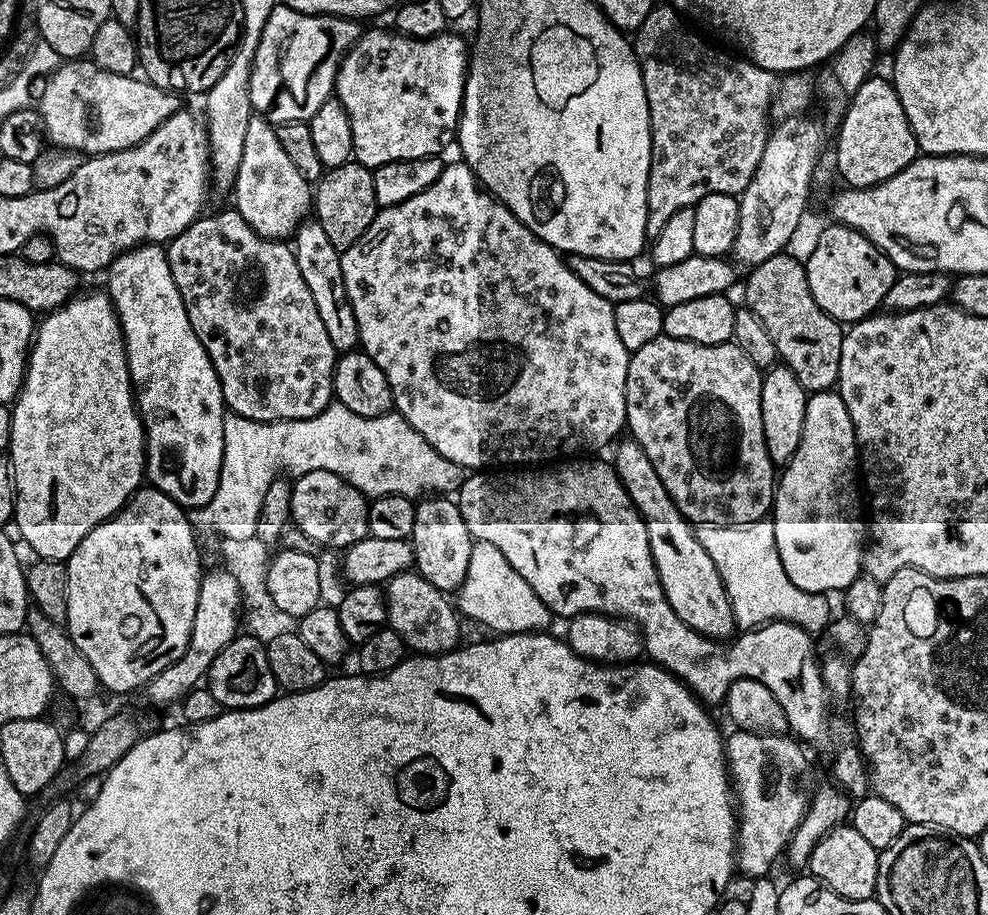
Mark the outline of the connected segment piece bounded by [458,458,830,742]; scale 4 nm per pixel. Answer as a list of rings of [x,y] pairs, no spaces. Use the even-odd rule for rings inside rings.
[[[580,458],[555,466],[536,466],[531,470],[500,470],[497,476],[492,470],[469,475],[472,477],[469,480],[467,477],[458,489],[458,503],[473,541],[485,540],[490,546],[498,546],[506,562],[510,562],[510,566],[530,582],[534,594],[546,602],[553,617],[571,618],[587,612],[600,612],[603,616],[631,622],[644,637],[645,653],[661,668],[678,677],[705,705],[723,705],[735,680],[760,680],[762,686],[778,698],[778,706],[782,706],[786,714],[789,729],[801,741],[822,739],[828,732],[830,701],[824,689],[824,679],[820,676],[813,633],[785,620],[773,620],[771,624],[741,631],[735,638],[721,642],[686,626],[686,622],[674,614],[674,606],[670,606],[662,590],[650,554],[646,522],[626,494],[615,467],[611,463],[591,464],[588,460],[591,459]]]

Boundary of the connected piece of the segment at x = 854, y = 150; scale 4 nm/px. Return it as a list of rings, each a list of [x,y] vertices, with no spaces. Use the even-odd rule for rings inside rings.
[[[879,74],[868,77],[843,109],[844,121],[836,136],[836,168],[850,188],[872,188],[883,180],[894,178],[918,155],[910,122],[902,110],[895,88]]]

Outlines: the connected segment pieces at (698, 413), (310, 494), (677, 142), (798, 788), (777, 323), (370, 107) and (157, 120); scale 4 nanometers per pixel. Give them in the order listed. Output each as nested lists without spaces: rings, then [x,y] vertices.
[[[661,334],[654,338],[654,342],[646,342],[642,350],[631,353],[628,357],[628,369],[626,370],[626,428],[631,439],[642,446],[646,458],[658,470],[658,478],[662,478],[662,486],[670,494],[670,498],[678,506],[678,510],[693,525],[701,524],[753,524],[756,520],[765,519],[772,511],[774,499],[774,465],[766,450],[766,442],[762,434],[762,372],[742,354],[735,343],[726,344],[699,344],[698,342],[686,342],[678,338],[670,338]]]
[[[310,470],[295,477],[292,485],[291,521],[307,538],[313,539],[324,550],[343,550],[368,536],[369,503],[369,497],[363,496],[338,474],[330,474],[330,470]]]
[[[657,3],[634,32],[634,51],[636,61],[640,63],[652,127],[652,161],[646,194],[648,238],[657,236],[667,220],[678,214],[678,210],[693,207],[706,198],[706,194],[739,197],[746,190],[750,178],[754,178],[758,162],[762,162],[762,150],[766,150],[770,131],[768,120],[772,111],[772,97],[776,95],[777,73],[753,64],[747,58],[736,54],[727,56],[711,48],[684,23],[685,17],[671,3]]]
[[[739,730],[727,733],[724,758],[728,762],[734,804],[738,809],[736,858],[739,875],[767,877],[776,859],[785,855],[794,830],[798,830],[814,791],[812,764],[803,747],[799,739],[788,734]]]
[[[789,254],[766,258],[766,262],[755,265],[744,284],[743,303],[766,326],[766,334],[774,338],[776,355],[802,382],[804,391],[829,391],[840,379],[840,355],[845,329],[839,320],[830,318],[814,302],[810,294],[810,282],[801,261],[796,261]]]
[[[365,31],[344,56],[336,75],[335,99],[340,101],[350,118],[352,155],[355,163],[374,169],[386,162],[440,156],[443,148],[453,143],[464,83],[468,77],[469,45],[460,36],[441,34],[424,39],[390,32]]]
[[[72,58],[43,81],[44,89],[38,92],[38,111],[44,122],[45,137],[57,148],[70,148],[85,157],[101,156],[107,152],[126,150],[145,140],[166,118],[170,118],[181,107],[181,97],[150,83],[146,78],[136,80],[135,75],[119,76],[102,70],[88,58]]]

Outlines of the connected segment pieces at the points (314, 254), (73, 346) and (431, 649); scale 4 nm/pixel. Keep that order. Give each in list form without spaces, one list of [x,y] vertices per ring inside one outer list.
[[[314,218],[305,219],[294,233],[294,251],[298,270],[302,270],[302,279],[310,289],[314,298],[314,306],[318,306],[318,314],[322,318],[322,326],[326,326],[326,334],[330,334],[330,342],[337,353],[351,352],[360,343],[358,324],[354,318],[354,310],[346,294],[346,282],[342,278],[341,249],[330,246],[330,238],[326,238],[326,230]]]
[[[107,291],[88,292],[77,295],[75,298],[47,313],[44,320],[35,325],[34,335],[28,349],[28,363],[24,369],[24,385],[11,405],[12,429],[7,455],[10,457],[10,471],[14,481],[14,525],[20,531],[20,536],[33,548],[41,560],[67,561],[72,551],[102,522],[115,516],[146,480],[146,457],[144,454],[144,421],[136,407],[136,398],[132,391],[132,379],[126,358],[124,335],[120,329],[120,320],[116,317],[116,307],[108,297]]]
[[[415,570],[399,572],[393,580],[387,581],[386,599],[388,602],[388,623],[387,627],[393,628],[405,645],[413,653],[421,656],[440,656],[444,652],[455,652],[460,640],[461,617],[454,607],[453,601],[443,592],[439,592],[436,587],[426,578],[422,578]]]

